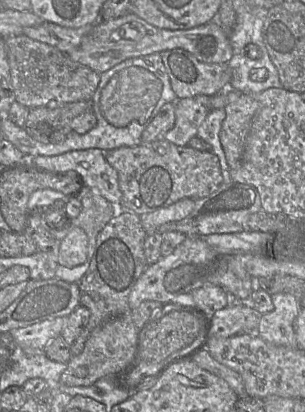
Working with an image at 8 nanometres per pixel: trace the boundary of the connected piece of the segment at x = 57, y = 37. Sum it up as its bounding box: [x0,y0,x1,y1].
[23,21,93,53]

